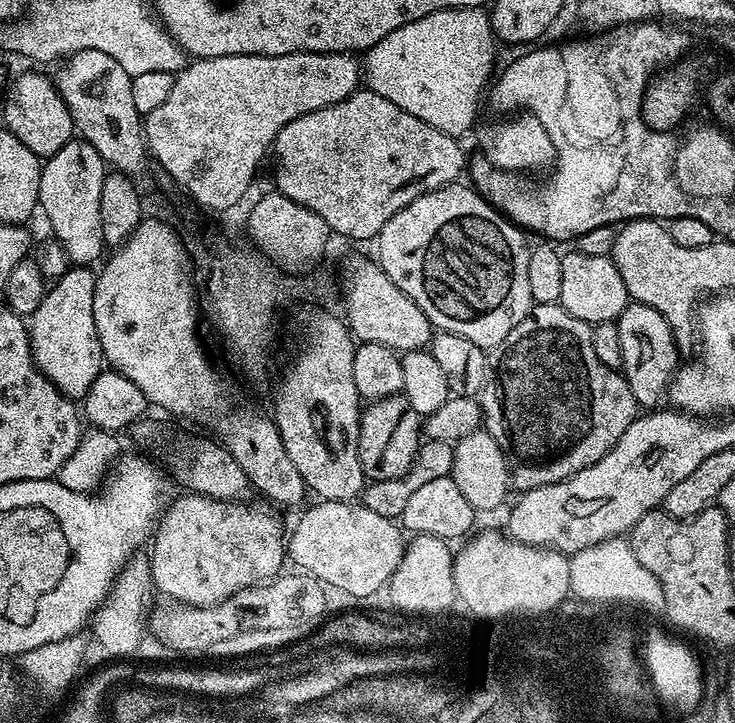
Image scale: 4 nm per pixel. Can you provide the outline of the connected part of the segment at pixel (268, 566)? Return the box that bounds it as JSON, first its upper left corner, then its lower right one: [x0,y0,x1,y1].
[150,494,286,608]

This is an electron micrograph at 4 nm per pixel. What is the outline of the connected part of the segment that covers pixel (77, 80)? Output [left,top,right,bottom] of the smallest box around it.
[54,50,150,178]

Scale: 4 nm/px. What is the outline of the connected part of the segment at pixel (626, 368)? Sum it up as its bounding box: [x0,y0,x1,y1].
[614,302,678,410]

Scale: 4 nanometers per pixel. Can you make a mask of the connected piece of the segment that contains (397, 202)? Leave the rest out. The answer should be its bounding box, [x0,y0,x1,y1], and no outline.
[270,90,466,241]

